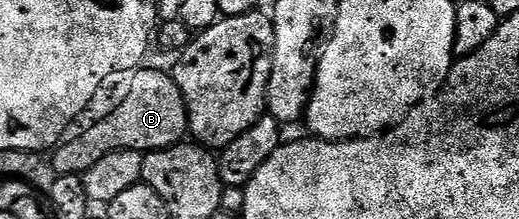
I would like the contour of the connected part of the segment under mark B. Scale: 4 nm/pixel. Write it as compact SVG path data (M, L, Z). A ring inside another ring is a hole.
M149 66L135 71L129 77L130 89L126 101L111 116L86 128L75 140L67 139L53 149L53 171L60 176L85 174L100 158L113 152L155 152L161 148L173 148L187 135L186 103L169 71L157 72Z

